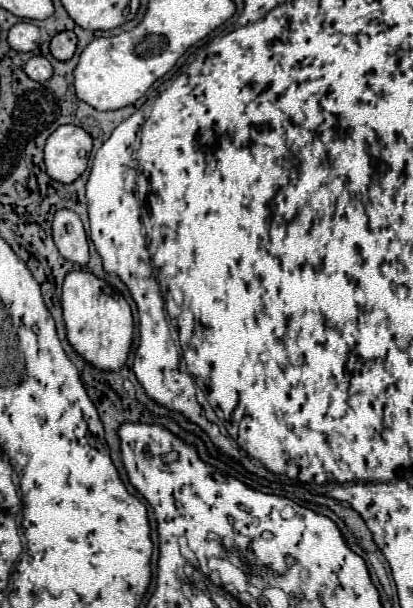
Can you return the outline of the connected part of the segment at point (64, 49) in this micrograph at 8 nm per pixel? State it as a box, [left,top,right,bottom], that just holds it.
[51,32,77,60]

